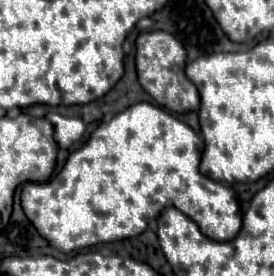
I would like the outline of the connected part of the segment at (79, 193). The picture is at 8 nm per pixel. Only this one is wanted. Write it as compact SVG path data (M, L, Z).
M139 102L117 114L111 122L101 124L91 138L67 158L67 164L55 178L43 183L24 183L21 192L23 212L33 222L37 232L61 252L73 252L101 242L117 242L139 236L145 232L147 222L157 218L169 206L175 206L197 222L197 226L203 228L211 240L229 242L241 230L243 212L231 186L199 174L203 150L203 140L185 122L177 120L159 106Z

